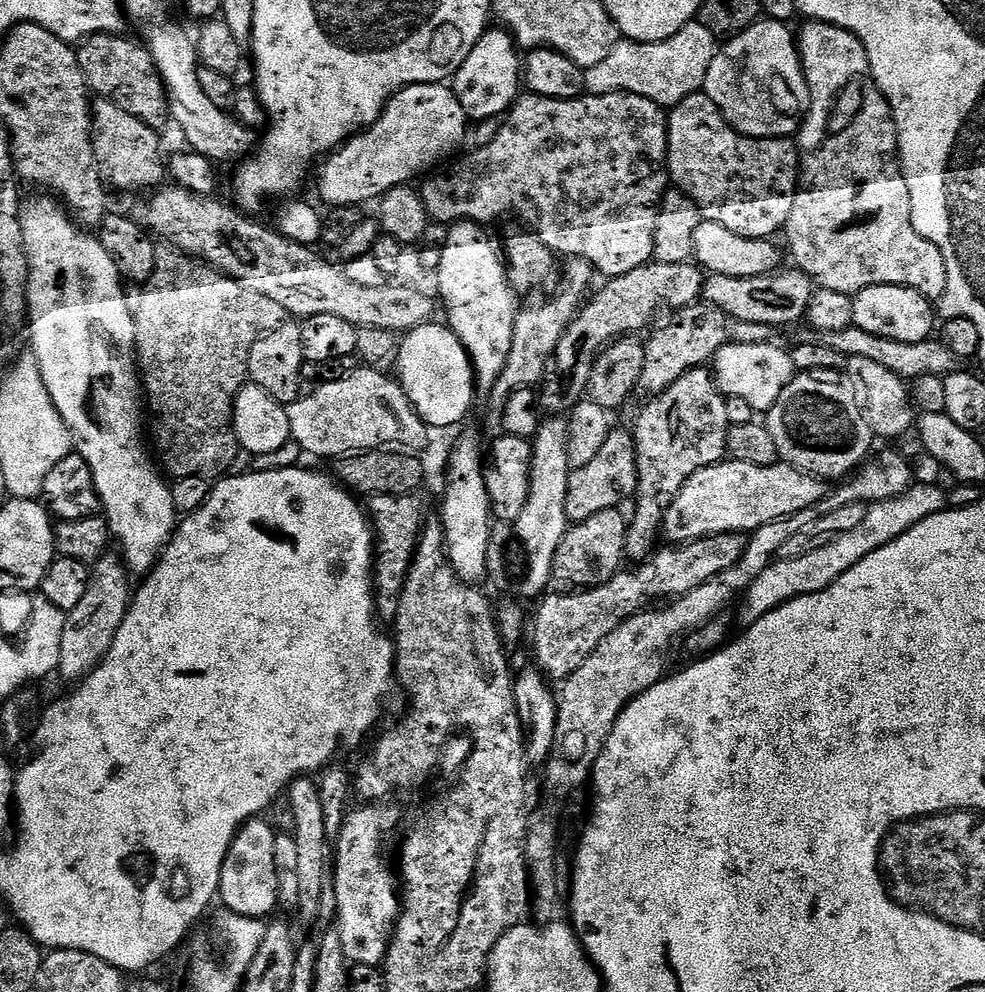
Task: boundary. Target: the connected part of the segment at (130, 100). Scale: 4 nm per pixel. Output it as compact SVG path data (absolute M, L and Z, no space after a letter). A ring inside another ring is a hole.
M124 34L90 36L79 45L78 55L80 69L88 79L89 89L97 97L112 101L122 110L134 114L134 118L157 130L163 129L164 123L169 123L168 92L164 89L156 63L143 43L135 44L127 40Z

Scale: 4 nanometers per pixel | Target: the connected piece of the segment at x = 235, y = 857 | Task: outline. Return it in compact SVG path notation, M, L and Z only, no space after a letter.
M253 818L236 833L232 839L232 845L228 851L228 857L224 859L222 874L220 875L219 899L224 899L223 907L230 912L237 912L239 916L253 918L265 918L272 911L277 911L280 895L278 894L278 878L274 866L274 842L278 832L264 821L264 818Z

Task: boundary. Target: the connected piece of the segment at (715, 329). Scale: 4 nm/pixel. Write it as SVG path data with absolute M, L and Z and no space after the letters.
M700 302L683 309L682 314L677 316L680 317L673 324L660 329L657 327L644 344L644 366L640 388L652 392L648 394L665 392L671 384L678 382L678 378L682 378L682 374L686 374L692 368L703 368L709 362L715 361L716 352L722 350L724 344L729 343L728 331L734 324L722 310Z

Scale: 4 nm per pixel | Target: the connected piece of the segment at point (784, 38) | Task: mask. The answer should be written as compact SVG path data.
M761 18L733 40L727 41L717 51L714 62L706 74L703 91L718 106L720 115L742 136L754 136L757 140L792 138L799 133L802 117L808 102L808 77L794 32L787 23Z

